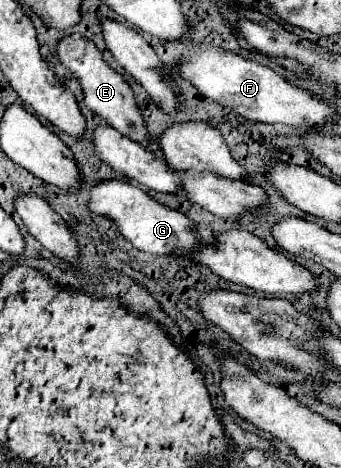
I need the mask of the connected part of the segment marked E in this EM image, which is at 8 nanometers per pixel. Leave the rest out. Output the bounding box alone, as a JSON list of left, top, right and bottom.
[56,33,148,145]

